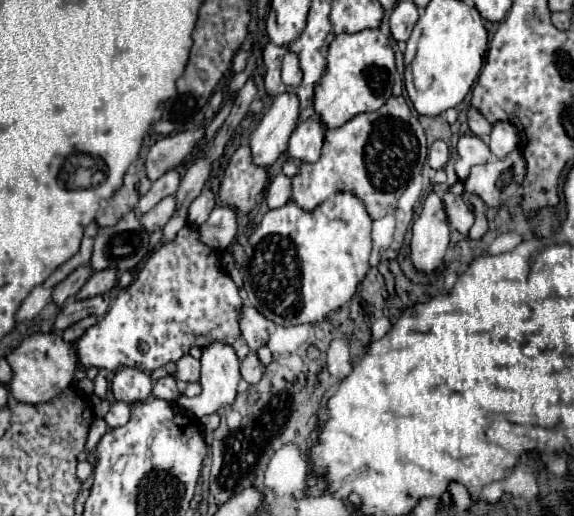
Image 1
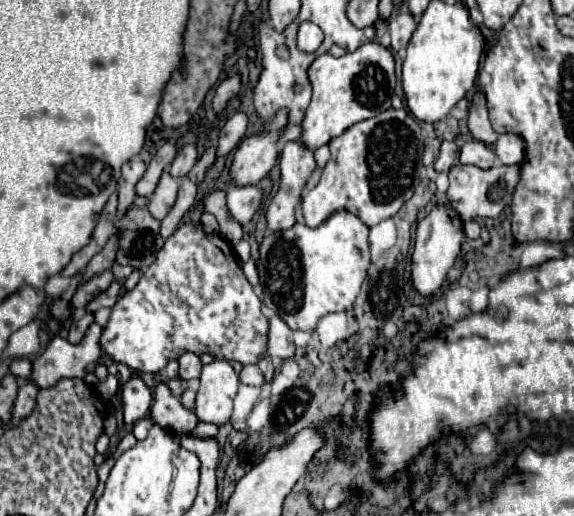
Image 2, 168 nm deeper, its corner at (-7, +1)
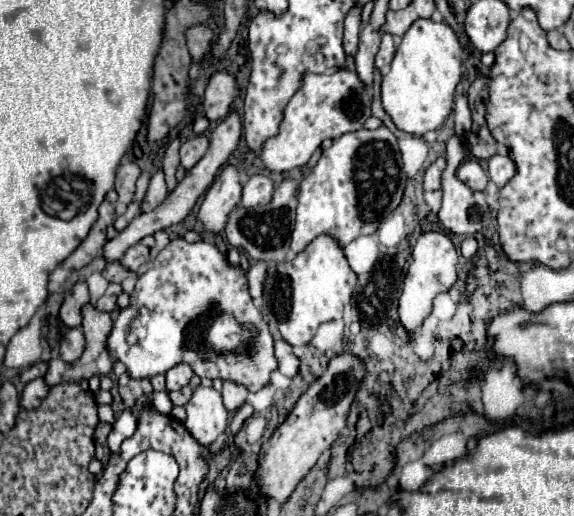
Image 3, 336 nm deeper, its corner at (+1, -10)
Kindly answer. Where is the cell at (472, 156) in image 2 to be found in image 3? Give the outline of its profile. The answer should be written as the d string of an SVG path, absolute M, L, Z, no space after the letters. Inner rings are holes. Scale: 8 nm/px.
M464 160L456 170L456 174L472 190L484 190L488 184L488 174L476 160Z

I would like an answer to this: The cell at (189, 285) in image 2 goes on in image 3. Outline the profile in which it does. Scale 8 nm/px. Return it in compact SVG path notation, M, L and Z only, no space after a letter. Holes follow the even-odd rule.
M176 238L172 240L152 262L152 268L146 270L146 274L142 274L136 282L136 288L134 292L130 294L130 306L128 308L122 308L118 312L118 316L114 318L114 324L112 324L112 330L110 330L110 336L106 340L106 348L110 352L110 356L114 356L116 360L120 360L128 374L134 378L134 380L140 380L140 378L152 378L156 374L164 374L168 372L172 366L180 364L180 362L186 362L190 364L190 368L200 376L200 378L222 378L222 380L232 380L232 382L238 382L238 384L244 384L250 392L258 392L262 386L268 384L270 380L270 372L278 366L276 364L276 358L274 358L274 340L268 332L268 324L264 322L262 314L258 312L258 308L254 306L250 294L248 294L248 282L246 282L246 276L244 272L240 270L240 266L232 266L228 262L228 258L214 246L214 244L208 244L208 242L186 242L184 238Z

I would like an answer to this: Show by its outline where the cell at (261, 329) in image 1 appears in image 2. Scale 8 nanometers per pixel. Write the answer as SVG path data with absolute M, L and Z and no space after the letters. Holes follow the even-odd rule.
M272 317L268 335L268 355L282 357L285 361L294 355L294 351L294 331L280 317Z

